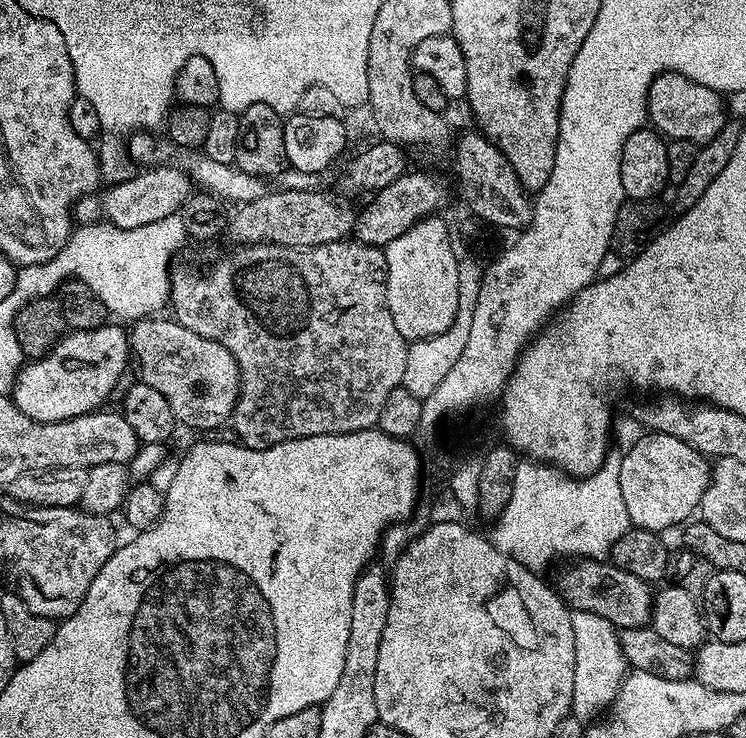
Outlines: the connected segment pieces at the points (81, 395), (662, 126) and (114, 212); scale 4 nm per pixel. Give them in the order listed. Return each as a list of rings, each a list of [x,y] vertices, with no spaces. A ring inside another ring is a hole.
[[[109,322],[96,329],[73,331],[68,337],[59,340],[47,356],[31,361],[29,368],[16,372],[16,383],[13,384],[10,398],[22,414],[43,424],[62,422],[78,418],[87,412],[94,412],[105,407],[104,399],[116,388],[116,383],[124,376],[124,367],[130,364],[129,333],[120,329],[121,325]]]
[[[664,72],[648,85],[648,120],[668,140],[689,140],[697,146],[713,140],[730,116],[724,113],[725,97],[710,86],[702,86],[677,72]]]
[[[152,166],[140,171],[136,175],[129,176],[123,181],[111,185],[110,190],[106,191],[102,200],[96,194],[84,196],[74,209],[74,220],[77,225],[85,226],[95,224],[102,217],[109,223],[120,229],[137,229],[138,226],[149,225],[150,222],[160,222],[170,215],[177,215],[179,208],[184,204],[186,198],[192,194],[192,183],[189,175],[172,166]],[[145,194],[156,196],[157,200],[162,203],[162,208],[156,202],[149,202]],[[102,210],[105,216],[101,216]]]

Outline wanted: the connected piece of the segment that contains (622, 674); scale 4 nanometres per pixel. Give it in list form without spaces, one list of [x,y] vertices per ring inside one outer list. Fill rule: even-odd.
[[[573,611],[572,625],[574,626],[574,698],[571,715],[577,720],[592,722],[605,710],[611,709],[620,683],[625,680],[629,671],[628,662],[624,659],[620,645],[620,632],[616,625],[606,618],[590,612]]]

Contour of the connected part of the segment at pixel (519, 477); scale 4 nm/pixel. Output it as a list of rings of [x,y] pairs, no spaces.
[[[610,454],[604,459],[604,465],[597,470],[592,476],[577,478],[568,475],[567,472],[559,471],[547,462],[537,462],[531,458],[524,458],[516,465],[516,473],[514,474],[514,494],[510,494],[510,502],[506,502],[504,509],[495,517],[492,532],[490,531],[490,539],[499,552],[506,554],[510,558],[517,560],[522,566],[533,570],[544,570],[548,563],[555,556],[568,556],[564,558],[604,558],[609,555],[614,546],[614,542],[618,542],[618,538],[622,538],[622,534],[626,534],[630,527],[630,521],[626,514],[626,502],[622,502],[622,485],[618,482],[618,474],[620,473],[620,456]]]

